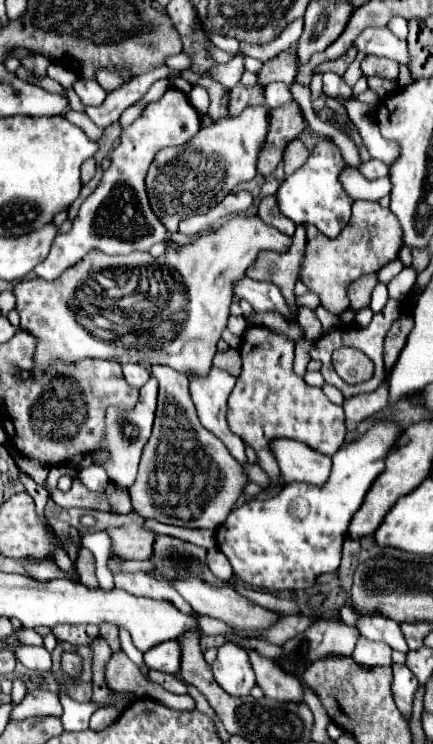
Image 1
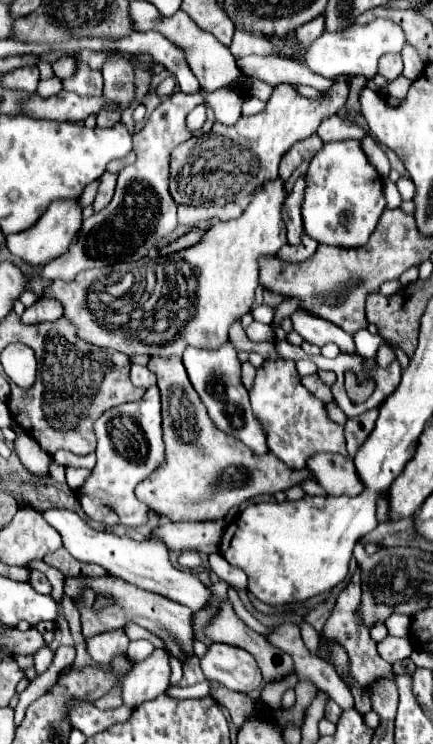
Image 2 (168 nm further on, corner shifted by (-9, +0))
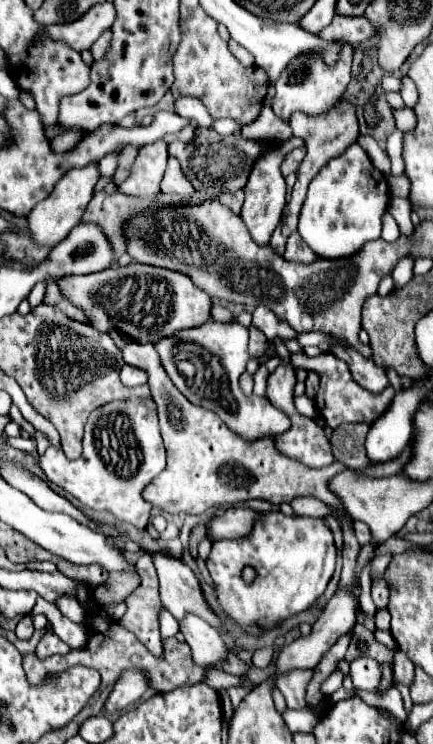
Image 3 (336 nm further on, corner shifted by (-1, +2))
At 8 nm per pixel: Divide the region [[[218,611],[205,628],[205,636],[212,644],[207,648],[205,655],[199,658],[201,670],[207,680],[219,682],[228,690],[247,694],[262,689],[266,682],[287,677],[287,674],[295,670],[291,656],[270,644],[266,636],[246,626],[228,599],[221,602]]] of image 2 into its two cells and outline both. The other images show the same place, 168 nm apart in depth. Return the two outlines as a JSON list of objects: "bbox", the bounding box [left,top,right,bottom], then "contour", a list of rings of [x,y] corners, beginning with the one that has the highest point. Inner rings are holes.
[{"bbox":[205,599,295,683],"contour":[[[228,599],[221,602],[218,611],[219,612],[213,616],[213,620],[207,624],[205,636],[207,636],[212,643],[230,644],[230,646],[237,646],[237,648],[247,650],[247,652],[253,656],[255,662],[257,662],[264,683],[287,677],[287,674],[290,674],[291,671],[295,670],[291,656],[286,652],[283,652],[280,648],[270,644],[269,640],[266,639],[266,636],[263,636],[256,631],[254,632],[249,626],[246,626],[246,624],[239,619],[239,616],[237,616]]]},{"bbox":[199,643,264,694],"contour":[[[212,643],[199,662],[207,680],[219,682],[228,690],[247,694],[262,689],[264,685],[257,662],[243,648]]]}]

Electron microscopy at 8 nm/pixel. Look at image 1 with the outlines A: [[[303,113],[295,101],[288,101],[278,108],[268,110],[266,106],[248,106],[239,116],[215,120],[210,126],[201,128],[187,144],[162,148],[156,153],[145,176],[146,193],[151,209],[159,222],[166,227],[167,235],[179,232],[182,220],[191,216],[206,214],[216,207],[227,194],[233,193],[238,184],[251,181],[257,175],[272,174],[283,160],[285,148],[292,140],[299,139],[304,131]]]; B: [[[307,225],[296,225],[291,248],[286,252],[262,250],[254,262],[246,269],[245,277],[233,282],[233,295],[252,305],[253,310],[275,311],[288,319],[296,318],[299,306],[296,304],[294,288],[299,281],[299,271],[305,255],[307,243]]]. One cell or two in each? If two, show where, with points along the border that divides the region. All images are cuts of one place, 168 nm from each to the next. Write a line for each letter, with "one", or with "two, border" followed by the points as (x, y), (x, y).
A: two, border (269, 110), (264, 141), (256, 155), (257, 172)
B: two, border (245, 276), (271, 281), (280, 291), (285, 304), (294, 317)

